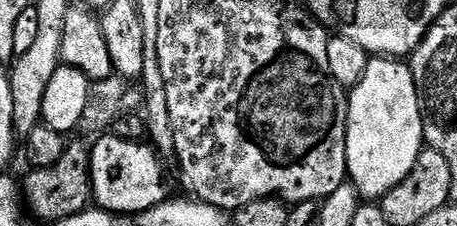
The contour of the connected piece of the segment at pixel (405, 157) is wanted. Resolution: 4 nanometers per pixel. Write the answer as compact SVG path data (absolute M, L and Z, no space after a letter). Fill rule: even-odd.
M385 55L375 56L368 65L368 71L353 86L350 93L350 112L352 114L352 144L350 147L349 176L363 198L375 197L381 199L388 191L396 188L401 181L410 174L412 167L416 167L416 159L427 144L427 122L424 117L424 101L420 96L420 81L412 70L406 66L407 62Z

